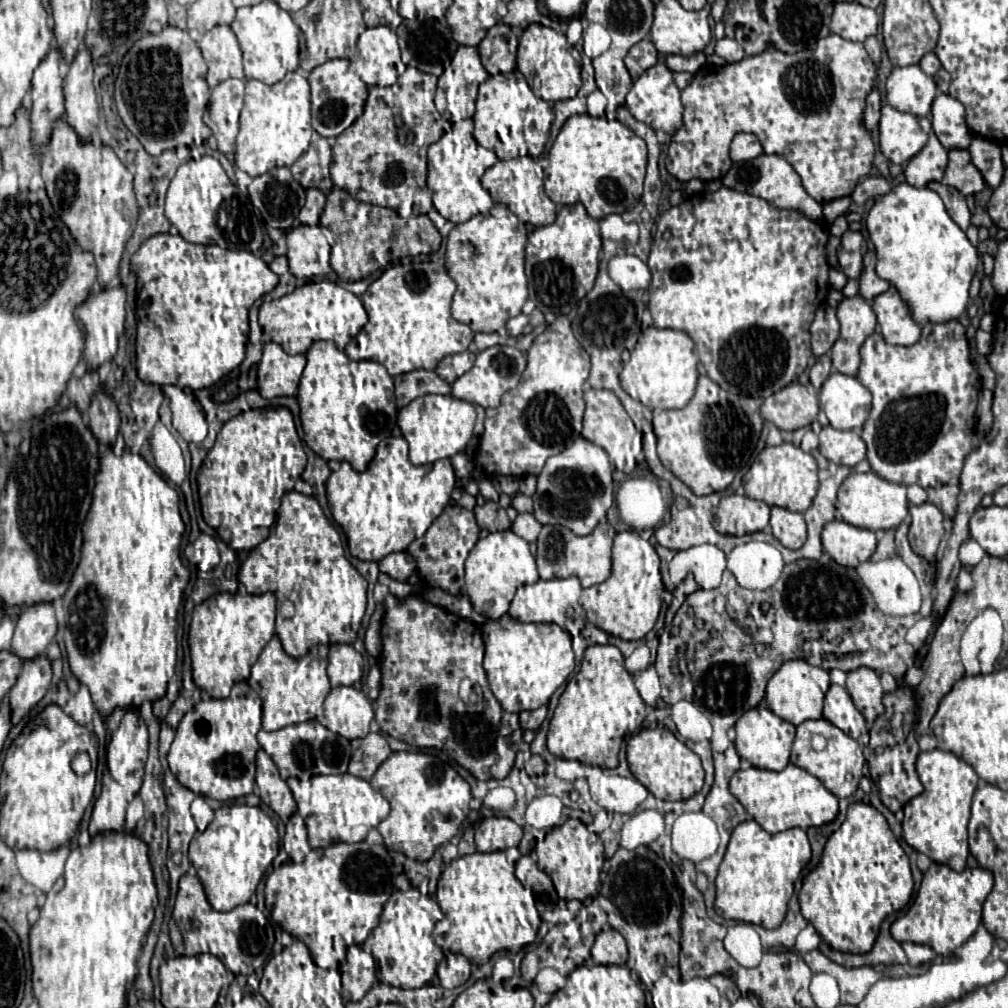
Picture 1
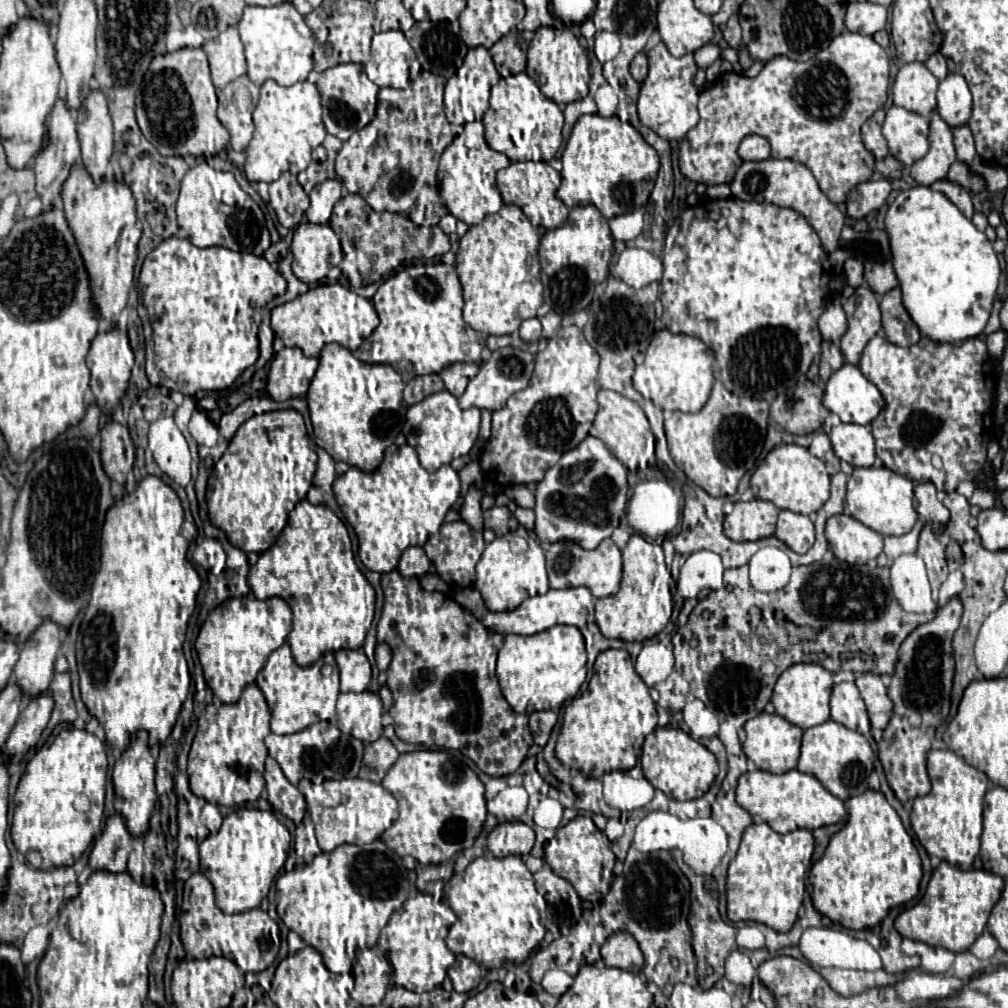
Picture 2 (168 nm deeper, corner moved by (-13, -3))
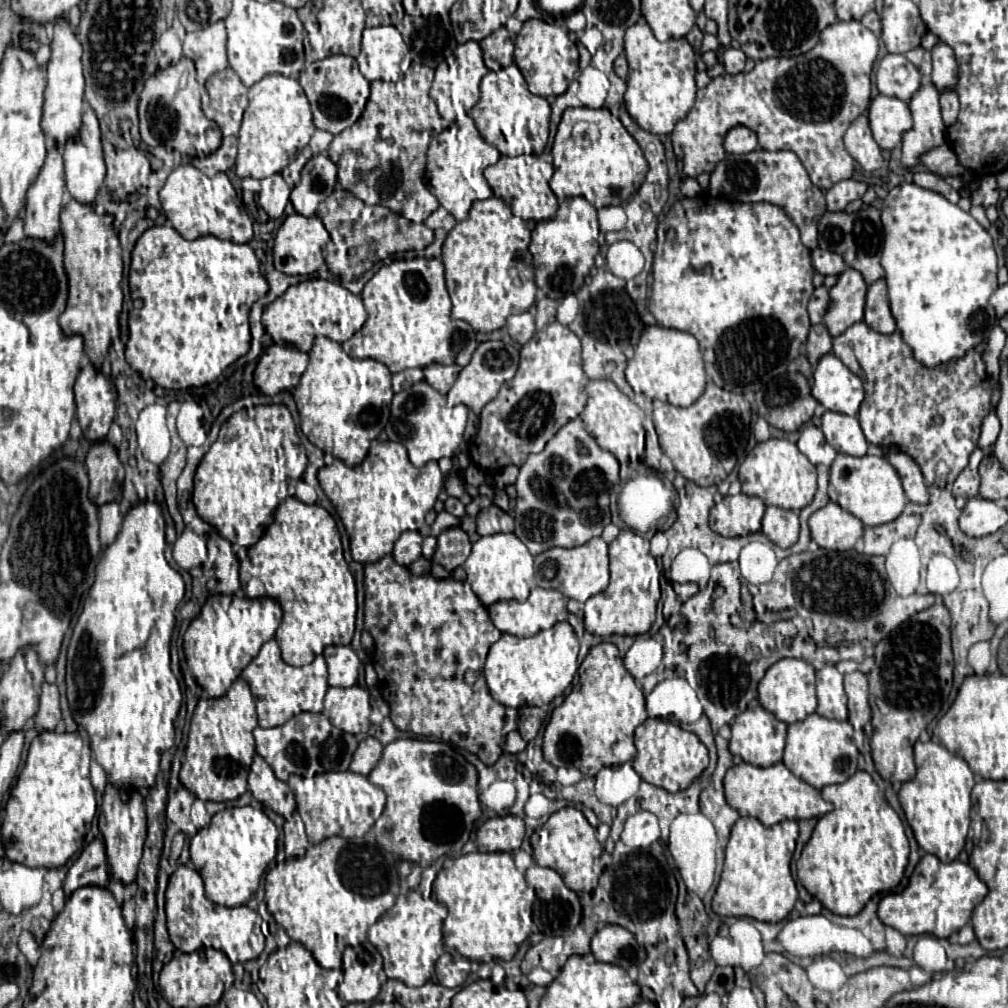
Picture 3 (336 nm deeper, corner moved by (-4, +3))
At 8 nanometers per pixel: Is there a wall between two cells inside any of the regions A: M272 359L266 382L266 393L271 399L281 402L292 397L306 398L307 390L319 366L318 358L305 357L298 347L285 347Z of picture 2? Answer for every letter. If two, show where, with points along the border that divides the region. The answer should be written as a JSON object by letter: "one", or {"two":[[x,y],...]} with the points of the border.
{"A":"one"}

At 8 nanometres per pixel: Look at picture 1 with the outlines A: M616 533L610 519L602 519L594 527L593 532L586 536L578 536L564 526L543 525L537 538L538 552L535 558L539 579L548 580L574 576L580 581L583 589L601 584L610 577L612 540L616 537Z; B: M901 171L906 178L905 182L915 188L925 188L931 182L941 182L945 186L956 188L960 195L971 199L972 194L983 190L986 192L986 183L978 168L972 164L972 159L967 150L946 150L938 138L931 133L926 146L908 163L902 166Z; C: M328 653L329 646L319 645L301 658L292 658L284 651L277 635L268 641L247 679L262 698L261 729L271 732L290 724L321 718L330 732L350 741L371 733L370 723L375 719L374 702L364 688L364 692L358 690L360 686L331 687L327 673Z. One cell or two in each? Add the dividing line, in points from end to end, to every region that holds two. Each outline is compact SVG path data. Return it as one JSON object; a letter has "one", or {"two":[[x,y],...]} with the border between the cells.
{"A":"one","B":{"two":[[948,150],[948,161],[941,181]]},"C":{"two":[[331,687],[322,704],[321,718]]}}

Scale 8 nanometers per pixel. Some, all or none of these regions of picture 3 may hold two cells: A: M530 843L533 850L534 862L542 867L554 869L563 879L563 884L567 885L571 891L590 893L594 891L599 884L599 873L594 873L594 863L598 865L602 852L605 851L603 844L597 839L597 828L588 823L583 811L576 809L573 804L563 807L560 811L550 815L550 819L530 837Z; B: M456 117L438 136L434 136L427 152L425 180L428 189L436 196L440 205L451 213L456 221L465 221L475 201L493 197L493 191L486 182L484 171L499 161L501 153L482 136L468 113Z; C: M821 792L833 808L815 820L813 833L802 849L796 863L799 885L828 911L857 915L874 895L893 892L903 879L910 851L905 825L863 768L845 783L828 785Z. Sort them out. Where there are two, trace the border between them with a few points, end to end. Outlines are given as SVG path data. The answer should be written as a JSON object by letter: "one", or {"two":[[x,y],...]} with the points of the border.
{"A":"one","B":"one","C":"one"}

